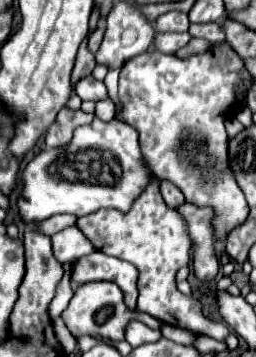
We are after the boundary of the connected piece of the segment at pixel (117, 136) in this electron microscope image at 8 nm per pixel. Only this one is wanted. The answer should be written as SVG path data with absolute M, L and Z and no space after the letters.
M95 116L91 124L73 132L69 144L45 148L25 164L21 170L23 190L17 198L19 216L25 224L31 224L55 214L85 216L99 208L127 212L149 178L151 174L141 162L137 130L117 118L103 122Z

